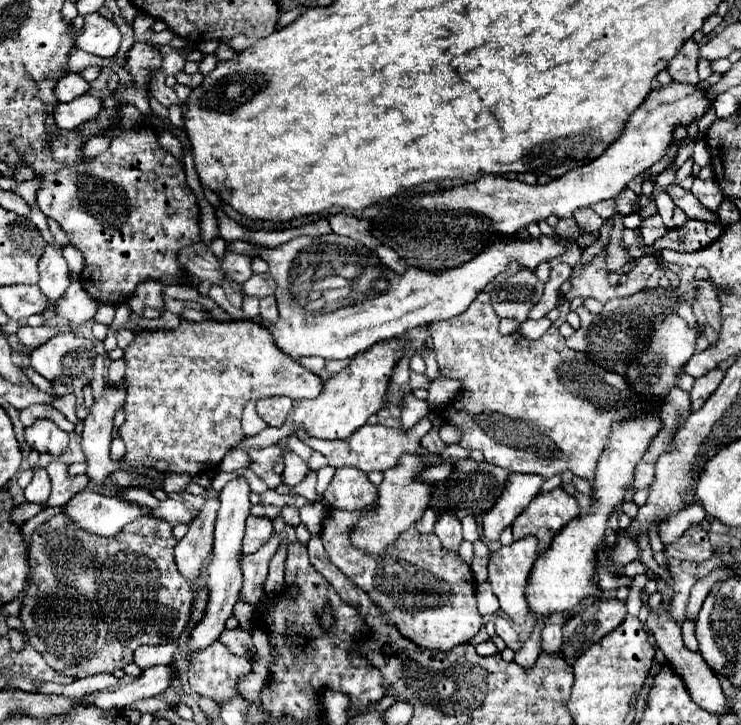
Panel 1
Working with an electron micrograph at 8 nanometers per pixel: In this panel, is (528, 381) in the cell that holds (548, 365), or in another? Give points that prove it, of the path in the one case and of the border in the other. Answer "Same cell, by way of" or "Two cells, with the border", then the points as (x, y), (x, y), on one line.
Same cell, by way of (531, 380)

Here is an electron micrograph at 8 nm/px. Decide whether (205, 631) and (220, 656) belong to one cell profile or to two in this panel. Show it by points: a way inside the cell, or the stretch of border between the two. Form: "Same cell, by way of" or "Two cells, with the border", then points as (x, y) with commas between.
Two cells, with the border (189, 654), (194, 653), (195, 651), (201, 651), (202, 648), (207, 648), (208, 646), (210, 646), (210, 644), (213, 644), (215, 641), (217, 641)

